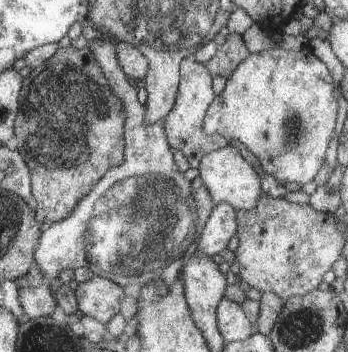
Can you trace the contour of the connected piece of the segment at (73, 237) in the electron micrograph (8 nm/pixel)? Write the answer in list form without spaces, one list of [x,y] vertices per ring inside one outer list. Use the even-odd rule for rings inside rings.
[[[104,37],[90,41],[89,47],[96,57],[97,64],[103,69],[113,93],[124,104],[127,112],[127,124],[124,127],[124,163],[113,166],[92,191],[80,200],[79,205],[66,219],[43,230],[35,259],[47,278],[58,277],[65,269],[88,267],[96,276],[107,277],[123,287],[137,287],[138,283],[143,288],[146,284],[161,280],[170,265],[182,258],[190,249],[198,235],[198,207],[191,197],[191,183],[185,179],[183,173],[179,173],[173,161],[174,152],[167,143],[164,121],[152,124],[146,122],[146,105],[139,103],[139,89],[133,81],[129,81],[120,67],[114,44]]]

